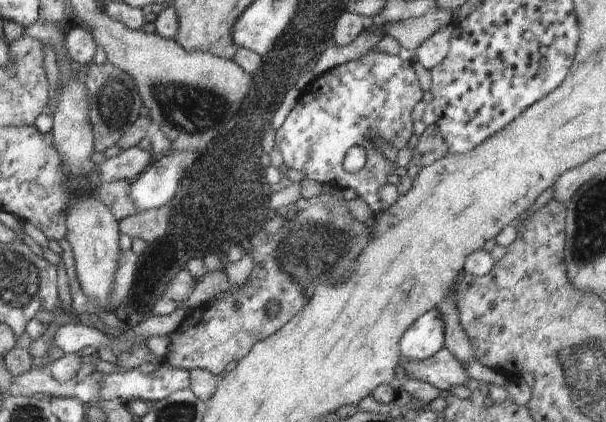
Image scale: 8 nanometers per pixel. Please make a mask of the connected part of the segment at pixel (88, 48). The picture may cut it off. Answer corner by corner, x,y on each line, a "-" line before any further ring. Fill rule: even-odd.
77,26
67,29
63,49
67,58
81,63
83,67
94,64
96,42
86,27

